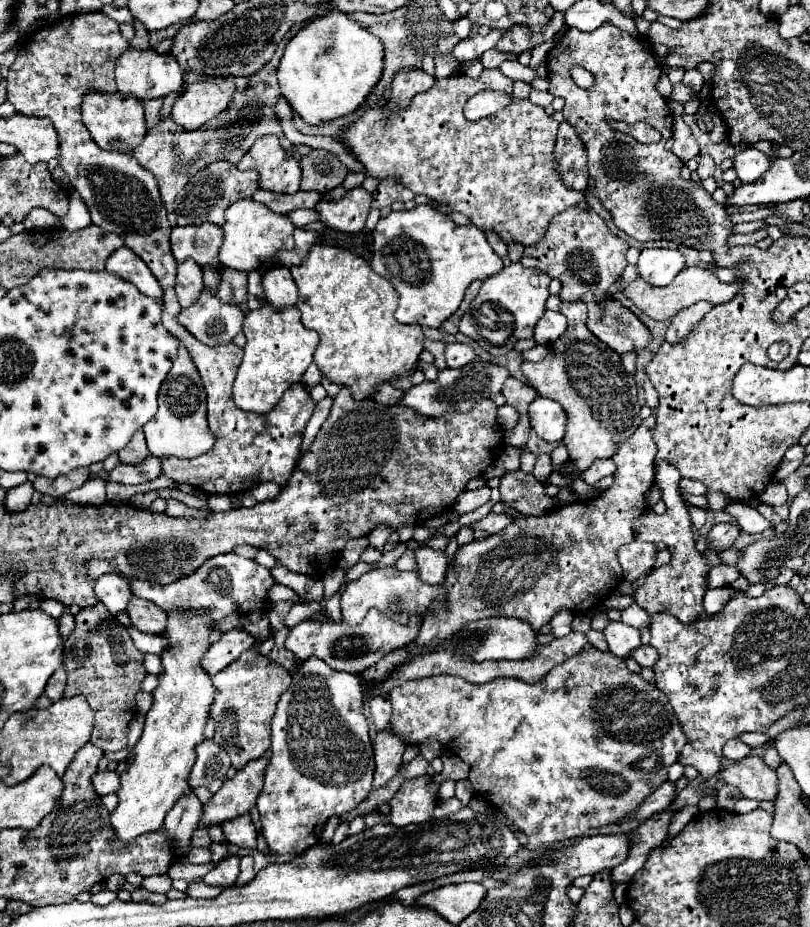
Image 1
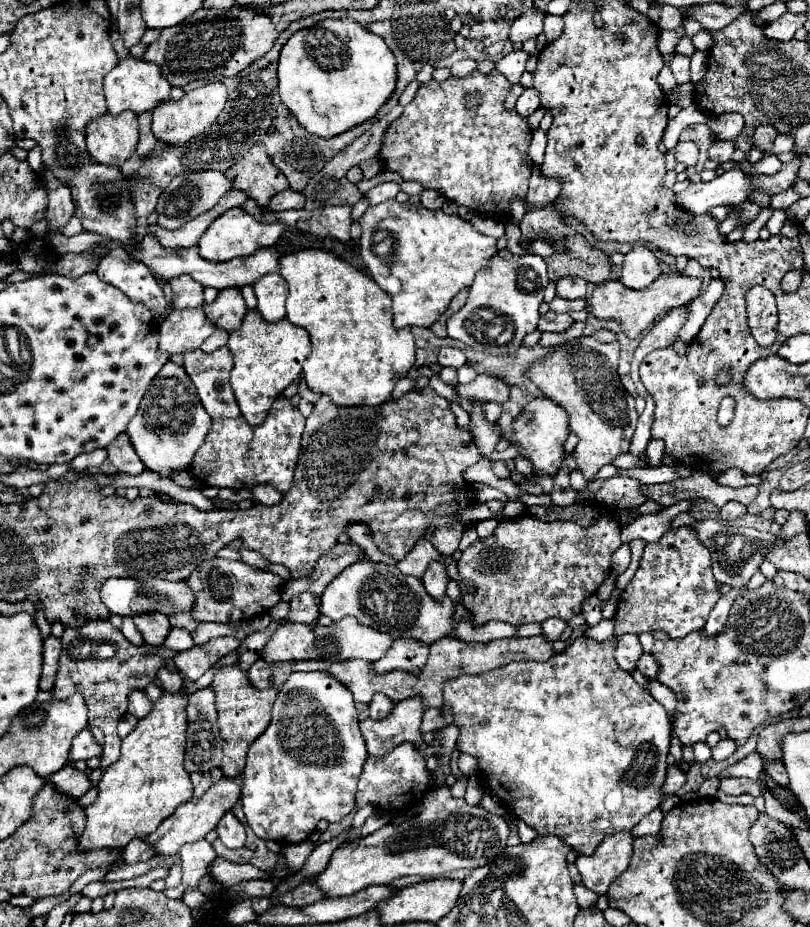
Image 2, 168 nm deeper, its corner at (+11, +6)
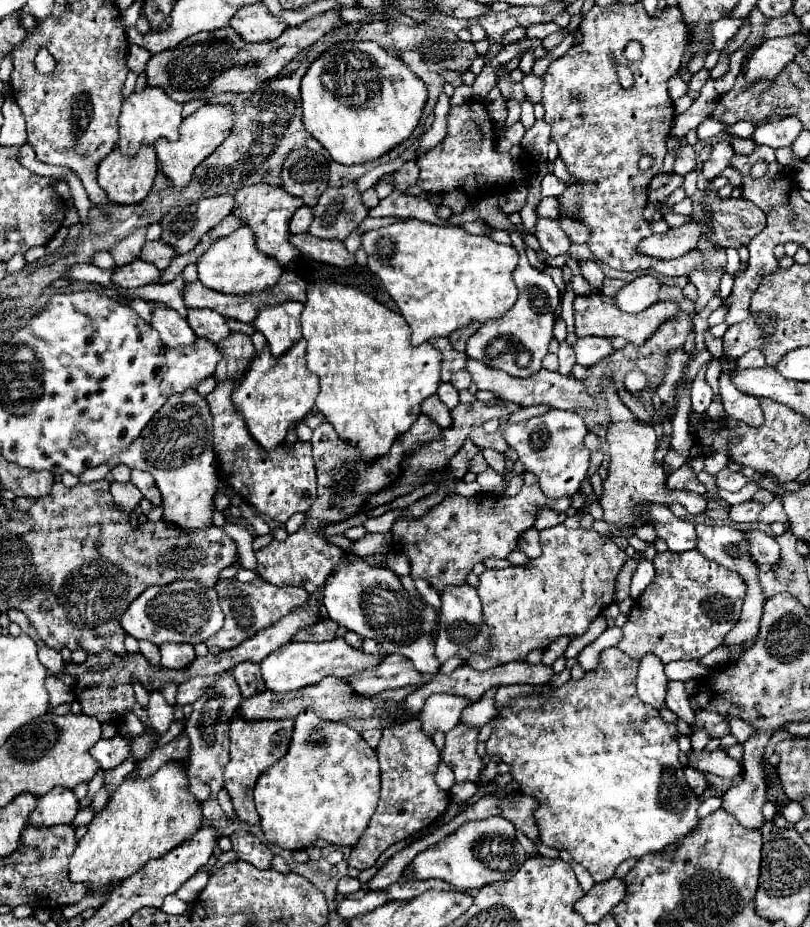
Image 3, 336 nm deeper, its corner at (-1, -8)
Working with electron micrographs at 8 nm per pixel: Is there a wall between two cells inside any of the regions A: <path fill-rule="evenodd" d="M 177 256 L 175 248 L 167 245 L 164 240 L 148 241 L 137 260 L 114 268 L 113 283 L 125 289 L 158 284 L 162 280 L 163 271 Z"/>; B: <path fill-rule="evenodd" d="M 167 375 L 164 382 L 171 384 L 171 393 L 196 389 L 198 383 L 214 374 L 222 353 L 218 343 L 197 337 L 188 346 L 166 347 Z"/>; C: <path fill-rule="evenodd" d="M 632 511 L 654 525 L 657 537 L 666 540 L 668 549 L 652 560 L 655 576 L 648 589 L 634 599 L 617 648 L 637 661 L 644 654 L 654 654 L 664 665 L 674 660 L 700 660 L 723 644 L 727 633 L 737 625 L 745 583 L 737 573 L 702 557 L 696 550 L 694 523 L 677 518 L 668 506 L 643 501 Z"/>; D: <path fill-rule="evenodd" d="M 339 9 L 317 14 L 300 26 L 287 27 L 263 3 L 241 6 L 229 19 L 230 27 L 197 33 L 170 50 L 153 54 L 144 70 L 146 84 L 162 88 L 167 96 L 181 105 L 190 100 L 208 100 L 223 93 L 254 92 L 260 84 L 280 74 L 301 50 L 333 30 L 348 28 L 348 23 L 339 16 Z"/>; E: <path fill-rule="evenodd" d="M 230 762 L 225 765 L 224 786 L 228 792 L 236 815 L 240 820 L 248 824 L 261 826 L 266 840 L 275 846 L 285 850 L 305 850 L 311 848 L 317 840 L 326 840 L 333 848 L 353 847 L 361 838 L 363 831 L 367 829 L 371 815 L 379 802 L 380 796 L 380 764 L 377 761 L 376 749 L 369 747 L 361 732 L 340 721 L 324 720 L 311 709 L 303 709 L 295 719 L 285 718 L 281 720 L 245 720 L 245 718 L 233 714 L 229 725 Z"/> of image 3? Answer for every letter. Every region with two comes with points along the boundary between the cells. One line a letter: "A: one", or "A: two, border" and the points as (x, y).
A: two, border (139, 258), (152, 263), (162, 271)
B: one
C: two, border (668, 549), (670, 548), (673, 551), (682, 551), (689, 548), (695, 549)
D: two, border (229, 27), (232, 27), (247, 41), (252, 42), (273, 39), (287, 27)
E: two, border (294, 719), (284, 755), (255, 780), (252, 791), (258, 824)

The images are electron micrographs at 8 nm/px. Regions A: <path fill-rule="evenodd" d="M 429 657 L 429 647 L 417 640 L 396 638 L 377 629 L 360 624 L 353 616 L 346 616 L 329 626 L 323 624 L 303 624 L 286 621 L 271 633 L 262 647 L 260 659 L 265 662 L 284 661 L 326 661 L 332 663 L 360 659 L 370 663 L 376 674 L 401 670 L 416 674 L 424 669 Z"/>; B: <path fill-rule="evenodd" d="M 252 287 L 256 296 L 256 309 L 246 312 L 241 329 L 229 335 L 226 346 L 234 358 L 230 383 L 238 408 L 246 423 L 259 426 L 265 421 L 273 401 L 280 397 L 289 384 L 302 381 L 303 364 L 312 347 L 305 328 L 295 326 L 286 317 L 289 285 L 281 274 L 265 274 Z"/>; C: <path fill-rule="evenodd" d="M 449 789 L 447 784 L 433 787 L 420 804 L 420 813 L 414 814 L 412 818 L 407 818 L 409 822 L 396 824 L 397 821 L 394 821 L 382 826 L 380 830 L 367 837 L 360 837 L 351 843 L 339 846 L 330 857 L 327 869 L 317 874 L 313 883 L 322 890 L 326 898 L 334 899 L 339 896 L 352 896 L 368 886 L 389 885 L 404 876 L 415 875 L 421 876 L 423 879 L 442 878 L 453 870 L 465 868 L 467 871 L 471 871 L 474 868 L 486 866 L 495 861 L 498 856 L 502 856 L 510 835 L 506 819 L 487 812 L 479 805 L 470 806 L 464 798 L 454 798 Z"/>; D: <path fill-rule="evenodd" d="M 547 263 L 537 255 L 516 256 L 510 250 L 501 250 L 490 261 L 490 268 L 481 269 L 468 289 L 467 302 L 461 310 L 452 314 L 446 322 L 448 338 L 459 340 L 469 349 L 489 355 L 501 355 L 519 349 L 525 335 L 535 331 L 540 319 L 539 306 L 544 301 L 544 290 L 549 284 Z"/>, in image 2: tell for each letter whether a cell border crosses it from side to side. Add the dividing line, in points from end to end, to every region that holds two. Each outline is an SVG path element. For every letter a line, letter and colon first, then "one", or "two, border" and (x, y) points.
A: two, border (394, 639), (384, 654), (370, 663)
B: two, border (256, 309), (268, 321), (277, 321), (286, 317)
C: one
D: one

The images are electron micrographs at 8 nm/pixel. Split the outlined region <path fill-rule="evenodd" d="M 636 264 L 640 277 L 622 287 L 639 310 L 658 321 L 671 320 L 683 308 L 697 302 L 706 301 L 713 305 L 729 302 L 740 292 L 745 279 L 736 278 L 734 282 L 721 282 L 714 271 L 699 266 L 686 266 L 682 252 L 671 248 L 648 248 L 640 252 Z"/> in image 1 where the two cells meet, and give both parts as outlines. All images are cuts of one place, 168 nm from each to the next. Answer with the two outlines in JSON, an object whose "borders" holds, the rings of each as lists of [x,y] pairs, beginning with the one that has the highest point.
{"borders":[[[[648,248],[640,252],[636,264],[640,277],[648,285],[666,286],[674,281],[680,271],[686,268],[682,252],[671,248]]],[[[688,266],[680,271],[672,283],[664,287],[648,285],[648,282],[639,277],[629,285],[624,285],[622,290],[625,296],[629,297],[635,306],[650,318],[658,321],[671,320],[677,312],[697,302],[706,301],[713,305],[729,302],[745,284],[745,279],[739,278],[736,278],[734,282],[721,282],[714,273],[703,267]]]]}

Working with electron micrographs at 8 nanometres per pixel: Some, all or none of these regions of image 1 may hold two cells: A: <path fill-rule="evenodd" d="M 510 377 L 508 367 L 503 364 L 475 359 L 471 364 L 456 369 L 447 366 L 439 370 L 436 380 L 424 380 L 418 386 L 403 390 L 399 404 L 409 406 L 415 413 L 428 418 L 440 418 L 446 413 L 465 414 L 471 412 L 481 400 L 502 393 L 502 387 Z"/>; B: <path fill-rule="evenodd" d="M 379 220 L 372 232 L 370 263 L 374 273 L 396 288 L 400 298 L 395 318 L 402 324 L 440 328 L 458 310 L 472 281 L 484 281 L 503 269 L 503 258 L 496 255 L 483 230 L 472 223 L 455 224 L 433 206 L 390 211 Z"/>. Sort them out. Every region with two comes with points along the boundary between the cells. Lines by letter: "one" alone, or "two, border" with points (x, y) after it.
A: one
B: one

